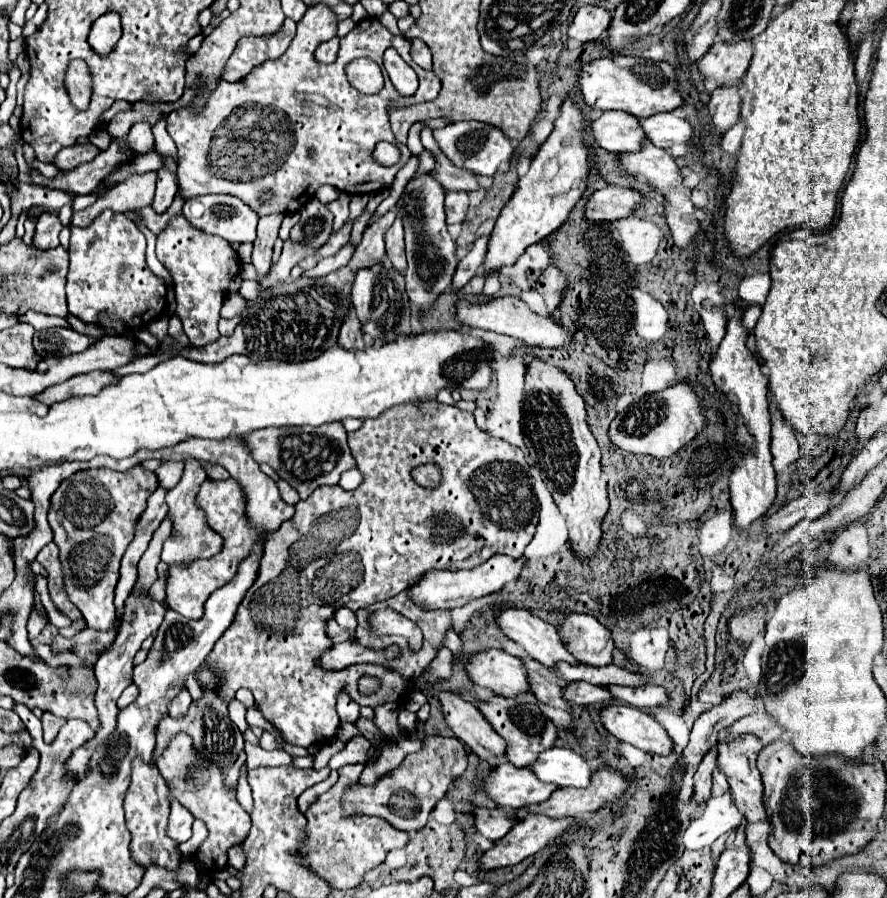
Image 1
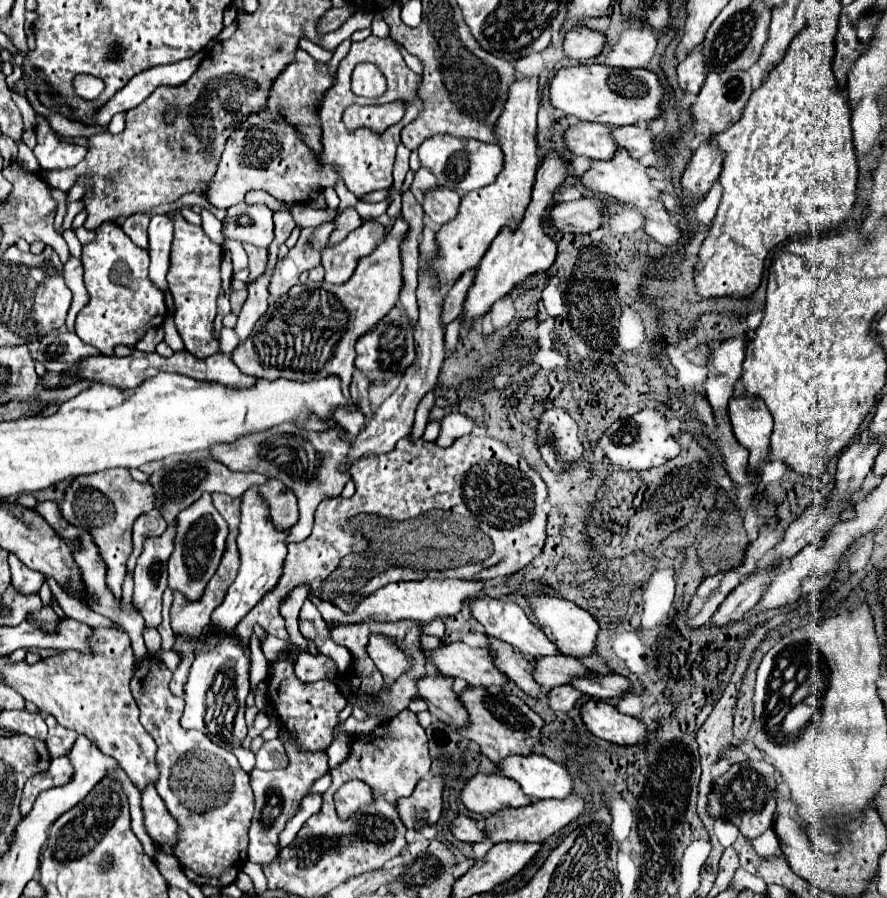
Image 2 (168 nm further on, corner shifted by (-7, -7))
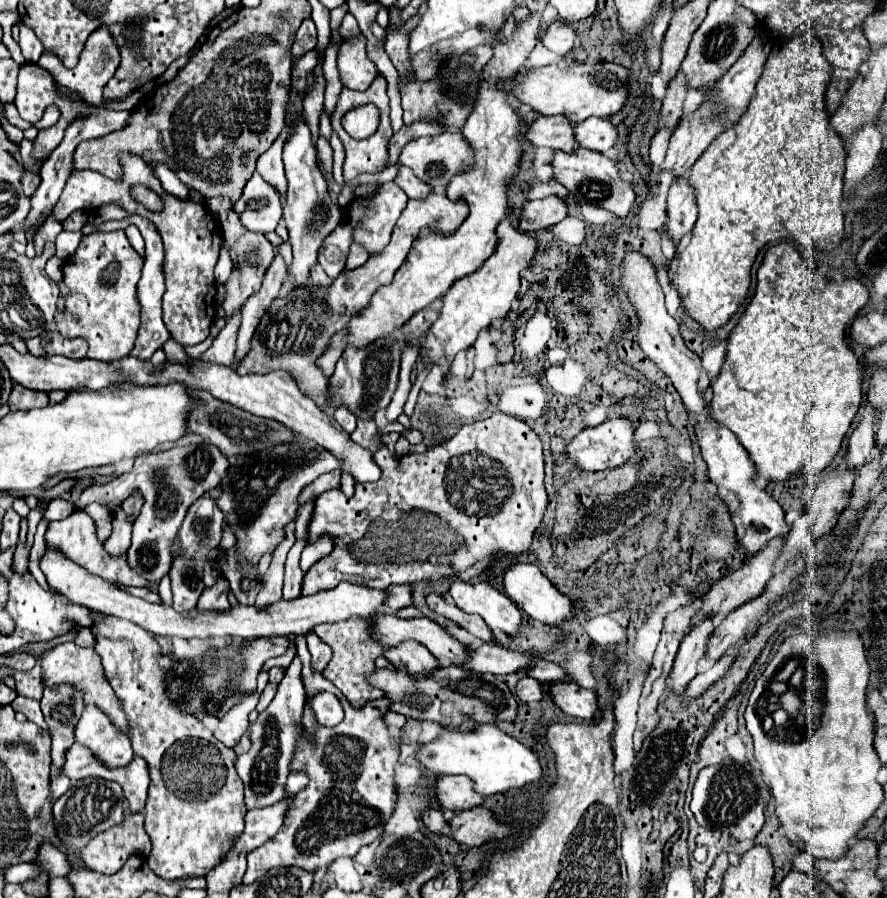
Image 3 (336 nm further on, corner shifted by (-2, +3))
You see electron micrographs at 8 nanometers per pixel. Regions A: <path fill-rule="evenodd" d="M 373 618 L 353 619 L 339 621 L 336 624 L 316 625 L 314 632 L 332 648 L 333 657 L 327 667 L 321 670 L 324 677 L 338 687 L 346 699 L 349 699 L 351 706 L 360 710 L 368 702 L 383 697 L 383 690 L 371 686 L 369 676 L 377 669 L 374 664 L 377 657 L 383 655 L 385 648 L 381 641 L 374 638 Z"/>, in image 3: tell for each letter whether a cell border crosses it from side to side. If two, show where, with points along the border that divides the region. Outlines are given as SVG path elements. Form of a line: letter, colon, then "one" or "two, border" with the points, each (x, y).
A: one

